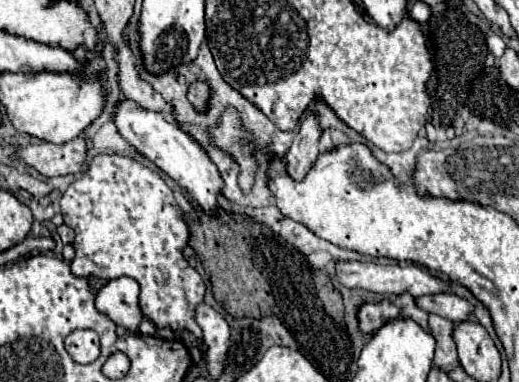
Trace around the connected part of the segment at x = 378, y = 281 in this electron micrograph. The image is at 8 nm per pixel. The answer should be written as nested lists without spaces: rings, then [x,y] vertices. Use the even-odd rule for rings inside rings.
[[[337,261],[335,273],[339,283],[345,287],[359,287],[373,293],[381,293],[381,295],[399,295],[403,291],[409,291],[413,297],[421,297],[421,295],[435,295],[435,293],[447,291],[445,281],[431,277],[423,267],[417,267],[417,265],[401,267],[401,265],[377,265],[377,263],[365,263],[365,261]]]

